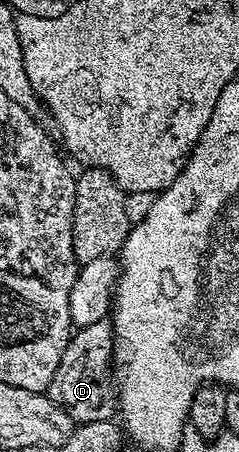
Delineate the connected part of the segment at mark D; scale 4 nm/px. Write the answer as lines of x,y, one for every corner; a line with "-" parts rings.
102,319
73,331
66,350
62,350
62,362
58,362
58,370
54,370
54,378
50,378
46,394
66,412
73,425
112,420
112,411
117,411
118,400
114,395
114,384
109,372
114,360
113,343
112,325
107,319

